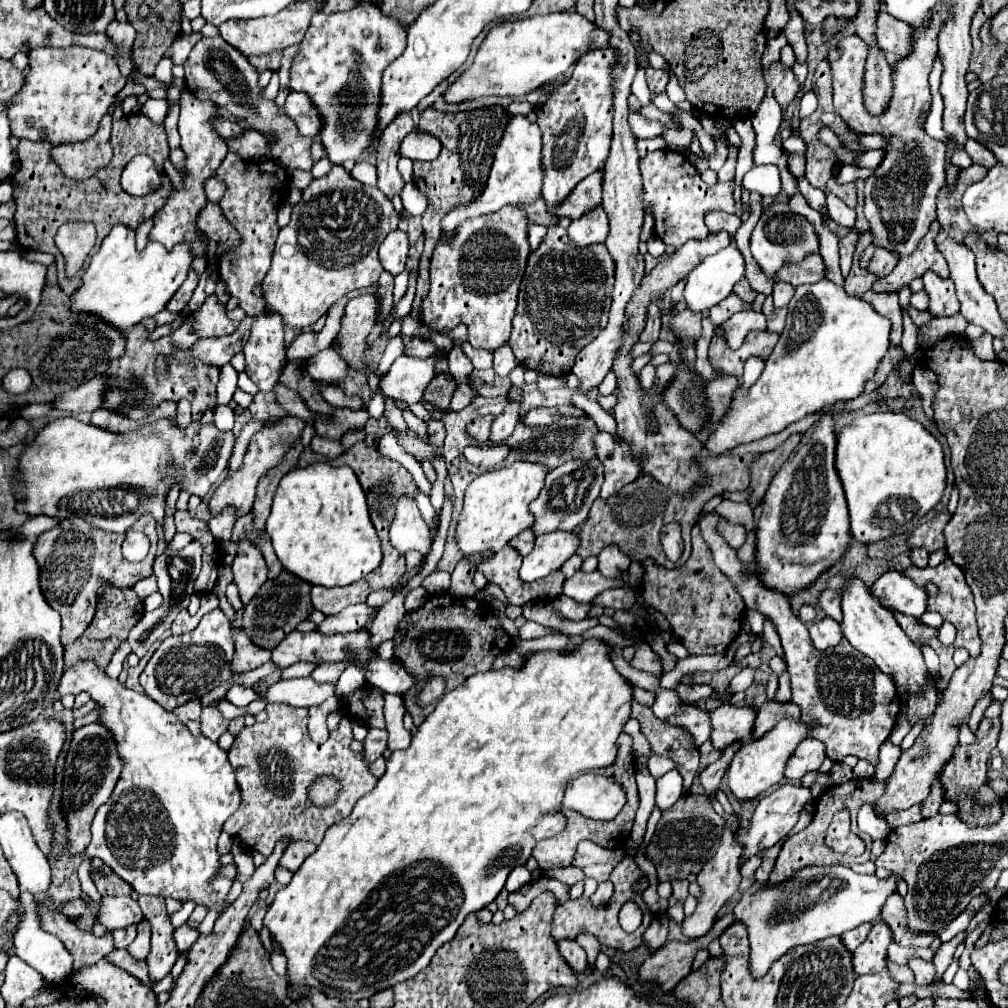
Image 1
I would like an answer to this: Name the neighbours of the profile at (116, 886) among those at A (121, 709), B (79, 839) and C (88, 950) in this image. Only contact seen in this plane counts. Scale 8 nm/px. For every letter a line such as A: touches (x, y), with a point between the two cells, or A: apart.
A: touches (118, 876)
B: apart
C: apart

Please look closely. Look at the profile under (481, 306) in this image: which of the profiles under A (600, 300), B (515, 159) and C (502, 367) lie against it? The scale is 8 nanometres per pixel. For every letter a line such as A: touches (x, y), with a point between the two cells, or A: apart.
A: touches (517, 296)
B: touches (481, 215)
C: touches (499, 347)

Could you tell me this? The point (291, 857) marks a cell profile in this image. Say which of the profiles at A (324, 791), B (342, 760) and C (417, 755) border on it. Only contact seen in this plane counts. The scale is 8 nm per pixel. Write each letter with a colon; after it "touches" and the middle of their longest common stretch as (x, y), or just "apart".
A: apart
B: touches (305, 840)
C: touches (306, 858)

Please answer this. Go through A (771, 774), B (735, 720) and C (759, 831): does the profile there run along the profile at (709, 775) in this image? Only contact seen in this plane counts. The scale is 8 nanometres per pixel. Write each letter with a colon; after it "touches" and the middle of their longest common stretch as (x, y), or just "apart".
A: touches (732, 757)
B: touches (731, 742)
C: apart

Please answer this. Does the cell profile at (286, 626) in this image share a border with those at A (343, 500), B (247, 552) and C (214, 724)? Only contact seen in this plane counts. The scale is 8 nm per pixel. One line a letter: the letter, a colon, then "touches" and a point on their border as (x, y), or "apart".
A: touches (297, 577)
B: touches (256, 594)
C: apart

